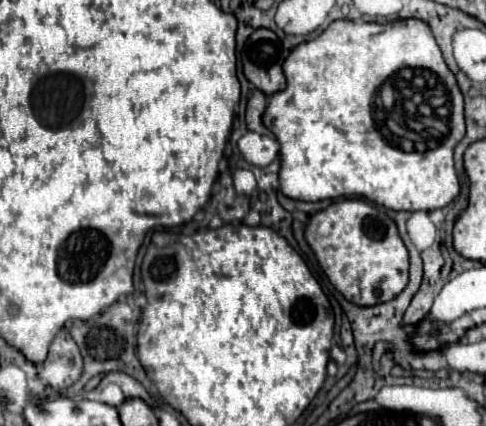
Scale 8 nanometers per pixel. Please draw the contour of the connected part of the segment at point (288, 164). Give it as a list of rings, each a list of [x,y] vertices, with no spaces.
[[[347,19],[333,21],[317,39],[305,41],[291,49],[289,57],[283,63],[287,77],[287,87],[269,97],[267,109],[263,113],[263,125],[275,133],[279,141],[279,189],[285,197],[299,201],[321,201],[337,197],[365,197],[377,205],[383,205],[393,211],[433,211],[451,203],[459,193],[459,181],[453,167],[453,149],[465,135],[465,117],[463,117],[463,95],[455,81],[455,75],[443,61],[441,49],[427,23],[419,19],[399,19],[389,23],[355,23]]]

